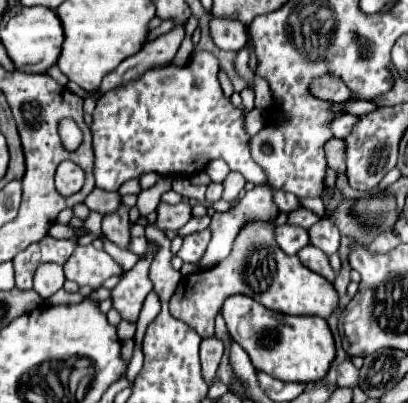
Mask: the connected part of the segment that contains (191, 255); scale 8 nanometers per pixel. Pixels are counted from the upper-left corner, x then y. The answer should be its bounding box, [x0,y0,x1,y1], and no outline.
[179,228,211,262]

